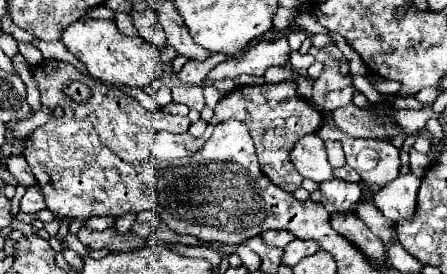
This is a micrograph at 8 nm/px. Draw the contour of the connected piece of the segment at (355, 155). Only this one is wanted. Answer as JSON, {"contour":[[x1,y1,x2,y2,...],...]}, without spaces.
{"contour":[[326,123,317,131,323,140,339,140,344,145,346,163,370,185,386,185,398,177,400,151,390,141,380,139,356,139]]}

